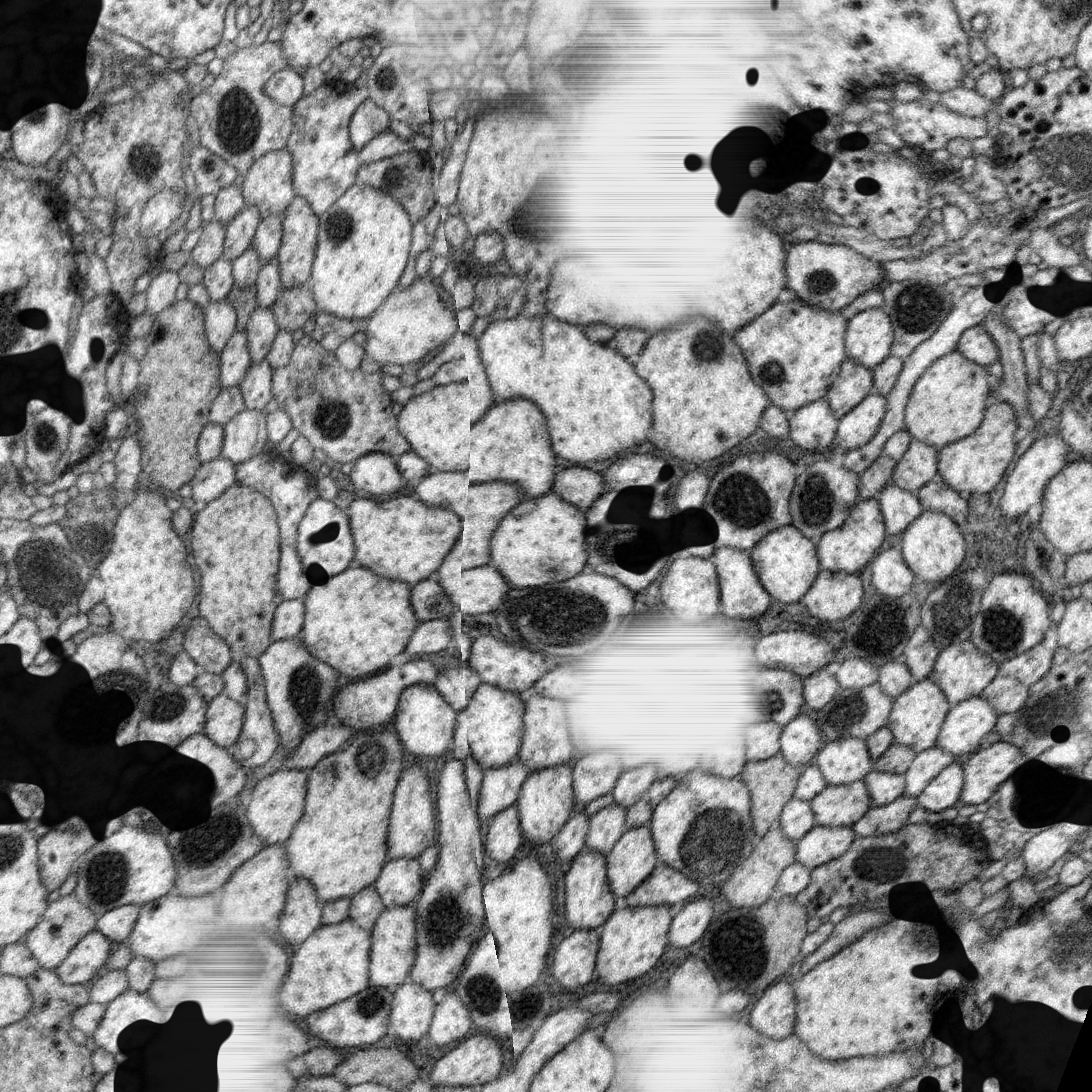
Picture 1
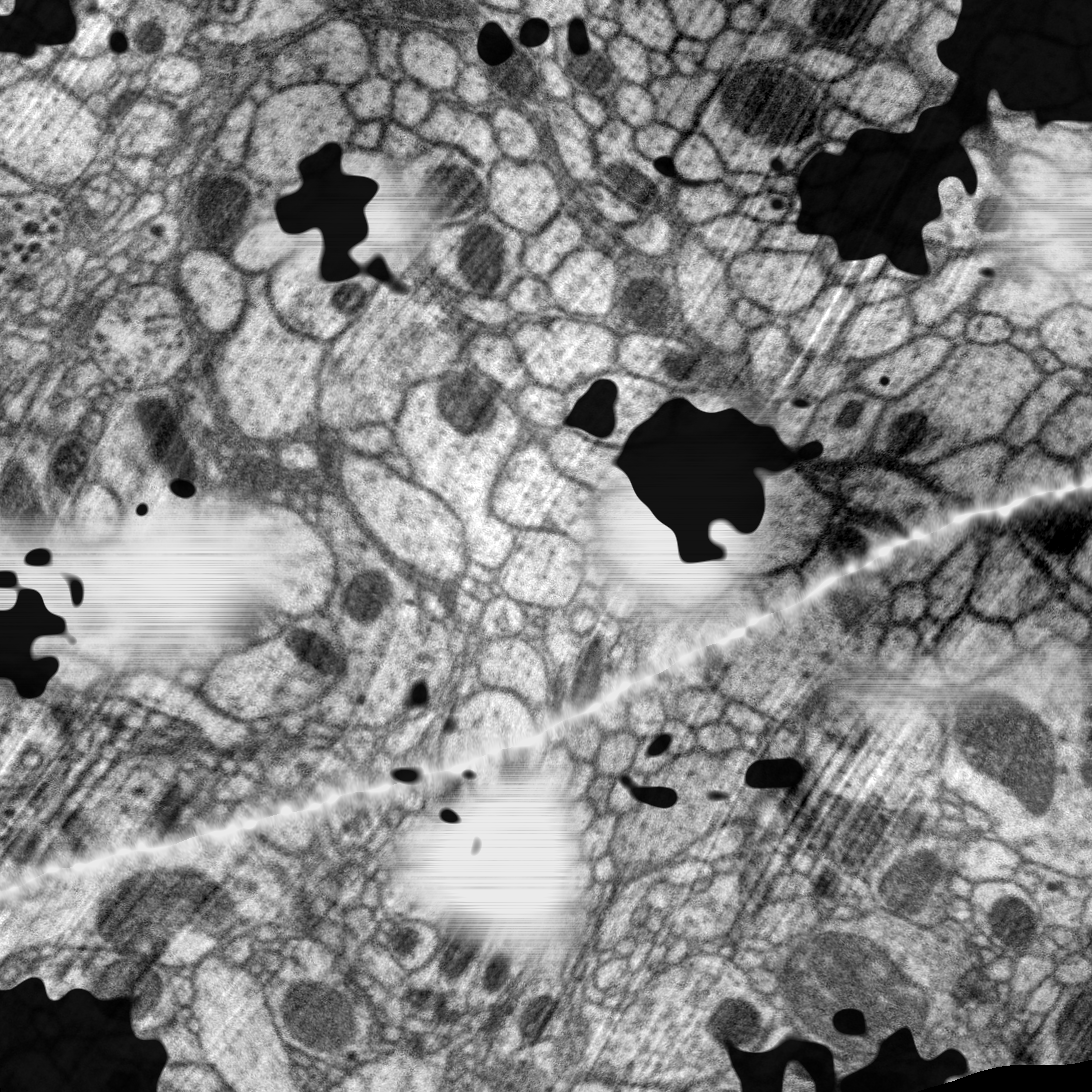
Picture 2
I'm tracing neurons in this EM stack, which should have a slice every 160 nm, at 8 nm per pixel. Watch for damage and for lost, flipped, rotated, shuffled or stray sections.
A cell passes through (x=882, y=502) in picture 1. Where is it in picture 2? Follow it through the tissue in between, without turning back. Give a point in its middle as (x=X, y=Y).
(x=411, y=102)

